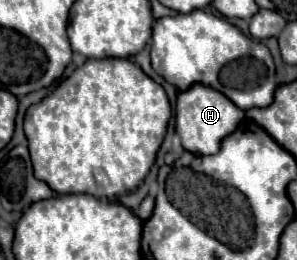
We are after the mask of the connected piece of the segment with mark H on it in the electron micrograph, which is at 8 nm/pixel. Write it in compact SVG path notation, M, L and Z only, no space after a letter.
M192 85L188 91L182 91L176 101L176 133L182 139L182 147L194 155L218 153L222 137L234 133L242 119L242 109L238 109L228 97L206 85Z

